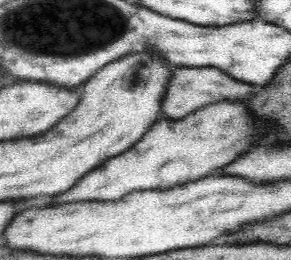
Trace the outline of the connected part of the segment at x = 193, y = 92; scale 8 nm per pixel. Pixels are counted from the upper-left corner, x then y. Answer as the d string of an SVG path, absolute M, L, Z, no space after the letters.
M179 68L175 72L171 72L171 82L169 82L169 90L165 92L165 98L161 102L161 115L181 120L187 114L217 104L217 102L245 102L255 94L253 90L258 90L257 86L239 82L231 76L227 76L223 70L219 68Z

